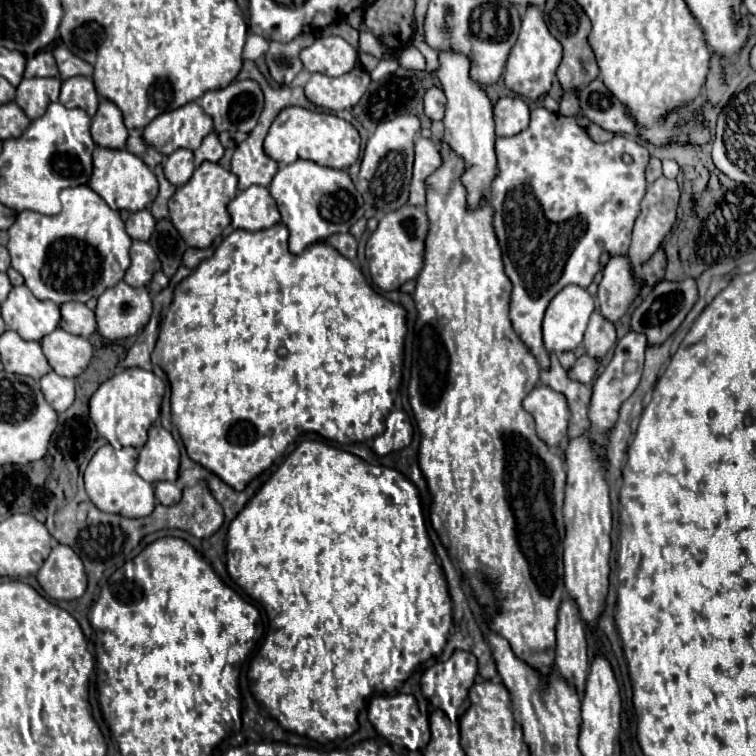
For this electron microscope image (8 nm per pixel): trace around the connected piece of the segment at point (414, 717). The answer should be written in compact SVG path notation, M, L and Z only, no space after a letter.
M396 693L392 695L376 695L370 700L368 706L368 720L372 722L372 726L376 728L376 732L380 736L384 736L390 744L396 746L404 746L410 751L423 750L430 741L431 732L429 726L428 703L424 699L424 714L420 712L417 701L410 694Z

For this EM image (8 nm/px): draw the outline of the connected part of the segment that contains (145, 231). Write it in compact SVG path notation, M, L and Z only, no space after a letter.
M140 210L136 214L130 214L130 218L126 220L126 232L132 240L148 242L154 226L156 226L156 220L148 210Z

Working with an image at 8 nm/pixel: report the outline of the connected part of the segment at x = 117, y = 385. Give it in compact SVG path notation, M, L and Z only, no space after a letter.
M128 368L110 380L106 380L90 398L90 418L94 420L98 434L108 442L118 440L122 446L142 448L148 440L148 430L160 416L160 406L165 395L164 382L148 370Z

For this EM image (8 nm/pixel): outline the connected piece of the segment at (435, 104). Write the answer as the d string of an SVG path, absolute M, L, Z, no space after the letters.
M430 88L424 96L424 112L430 120L442 120L446 110L446 96L440 88Z

